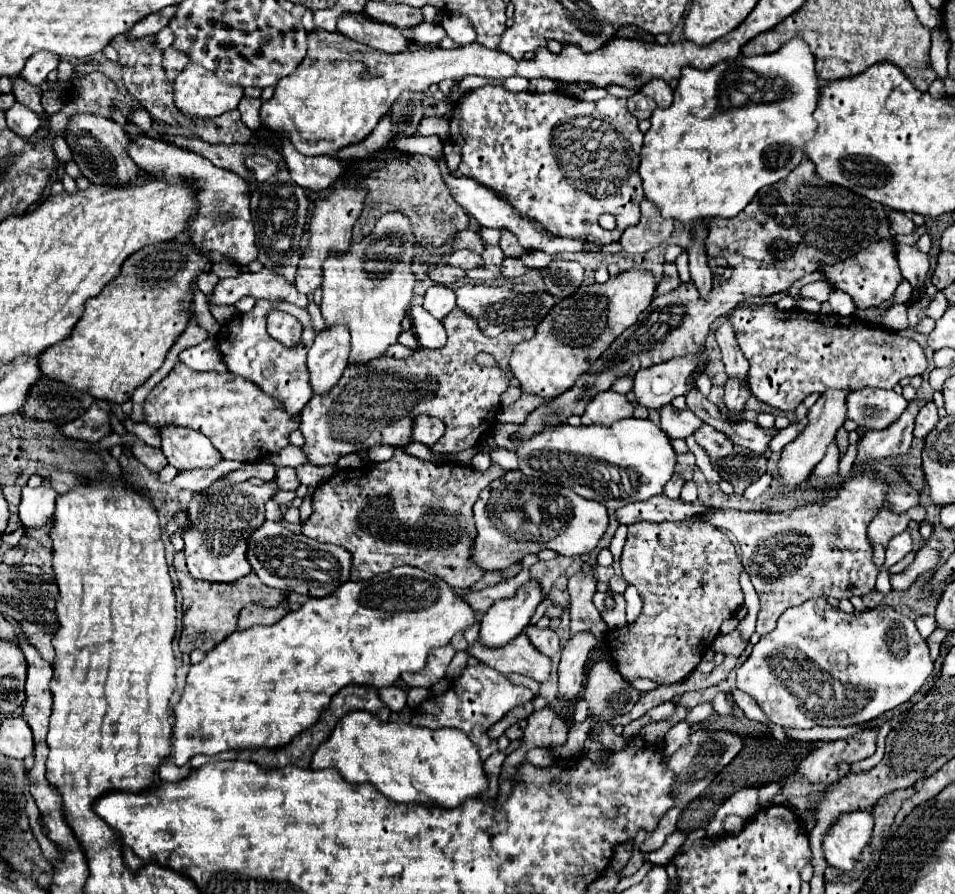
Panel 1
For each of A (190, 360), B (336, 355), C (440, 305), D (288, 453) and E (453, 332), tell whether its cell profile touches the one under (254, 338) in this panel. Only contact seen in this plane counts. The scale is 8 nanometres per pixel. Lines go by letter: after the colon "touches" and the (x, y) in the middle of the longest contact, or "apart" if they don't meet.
A: touches (222, 354)
B: touches (307, 365)
C: apart
D: apart
E: touches (304, 406)

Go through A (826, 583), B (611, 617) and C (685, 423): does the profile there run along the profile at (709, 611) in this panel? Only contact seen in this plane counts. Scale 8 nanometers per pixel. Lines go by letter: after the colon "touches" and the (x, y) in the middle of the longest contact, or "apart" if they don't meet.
A: touches (709, 523)
B: touches (619, 627)
C: apart

